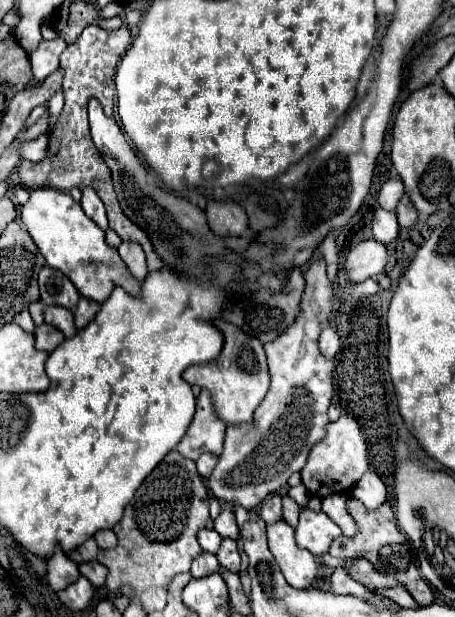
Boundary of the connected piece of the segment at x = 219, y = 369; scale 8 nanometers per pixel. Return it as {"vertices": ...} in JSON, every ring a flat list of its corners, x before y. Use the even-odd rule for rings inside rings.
{"vertices":[[217,322,217,328,225,334,225,346,217,360,201,366,191,366,183,372,183,378,199,388,205,388,211,392,213,408,217,416,227,424,251,424,253,412,267,396,267,390,271,386,269,370,267,370,267,356,263,350,263,344,257,338,251,338,243,334,235,324,231,322]]}

